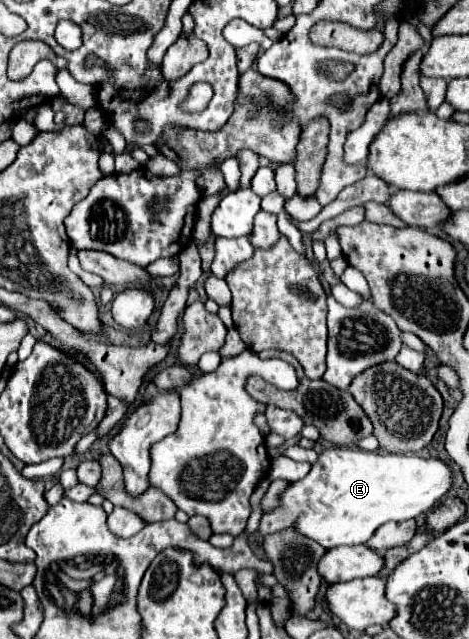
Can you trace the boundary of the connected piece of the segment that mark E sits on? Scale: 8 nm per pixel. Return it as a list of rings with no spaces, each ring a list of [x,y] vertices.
[[[332,447],[332,449],[326,449],[326,451],[322,451],[322,453],[318,455],[318,461],[312,465],[310,473],[308,473],[304,479],[300,479],[298,483],[288,485],[288,489],[282,493],[282,505],[280,505],[278,509],[274,509],[272,513],[266,513],[266,515],[262,517],[258,531],[260,531],[260,535],[264,537],[264,535],[270,535],[270,533],[280,531],[280,529],[284,529],[284,527],[296,527],[296,531],[298,531],[300,535],[306,535],[306,537],[314,539],[314,541],[320,543],[324,549],[334,549],[334,547],[340,547],[340,545],[362,545],[362,543],[366,543],[366,541],[374,535],[374,531],[376,531],[380,525],[384,525],[386,521],[412,519],[412,517],[418,517],[420,513],[432,509],[432,507],[450,491],[450,487],[452,487],[452,471],[450,471],[450,467],[448,467],[444,461],[440,461],[440,459],[434,459],[434,457],[424,459],[424,457],[418,457],[418,455],[392,455],[392,453],[386,453],[386,455],[384,455],[384,453],[376,453],[376,451],[374,451],[374,453],[368,453],[368,451],[352,449],[352,447]]]

